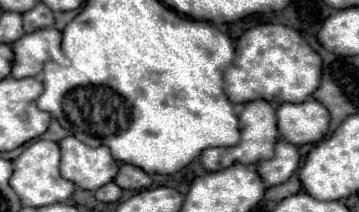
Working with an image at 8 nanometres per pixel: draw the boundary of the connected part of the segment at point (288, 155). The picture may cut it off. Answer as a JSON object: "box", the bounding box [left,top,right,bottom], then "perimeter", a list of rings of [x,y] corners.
{"box":[257,139,299,187],"perimeter":[[[279,139],[275,145],[275,157],[269,161],[257,163],[257,173],[261,173],[265,187],[273,187],[273,185],[285,183],[293,175],[297,165],[299,165],[297,147]]]}

